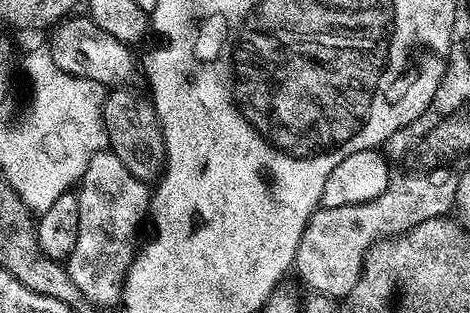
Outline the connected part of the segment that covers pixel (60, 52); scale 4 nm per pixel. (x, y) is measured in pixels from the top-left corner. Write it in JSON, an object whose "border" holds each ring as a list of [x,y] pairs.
{"border":[[[70,16],[52,31],[53,43],[47,46],[58,70],[71,76],[95,80],[106,88],[129,88],[139,78],[139,58],[132,54],[130,43],[115,40],[111,32],[103,32],[88,16]]]}

